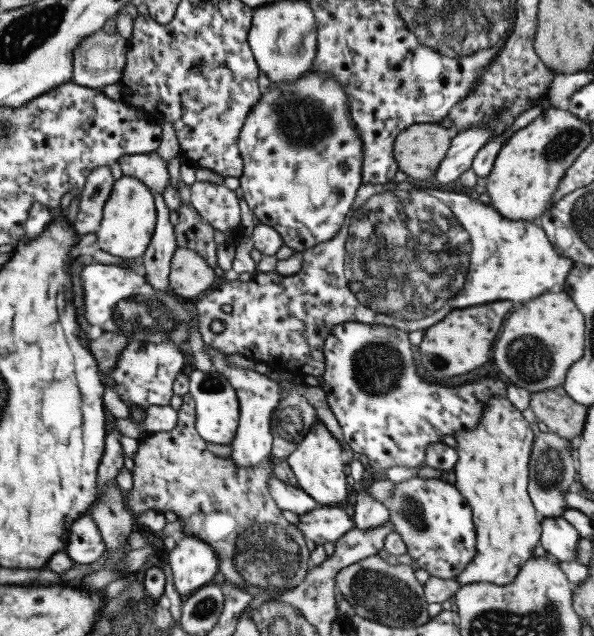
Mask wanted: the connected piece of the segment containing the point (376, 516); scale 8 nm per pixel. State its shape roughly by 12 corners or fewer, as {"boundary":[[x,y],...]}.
{"boundary":[[356,486],[352,517],[355,528],[387,523],[385,505]]}

